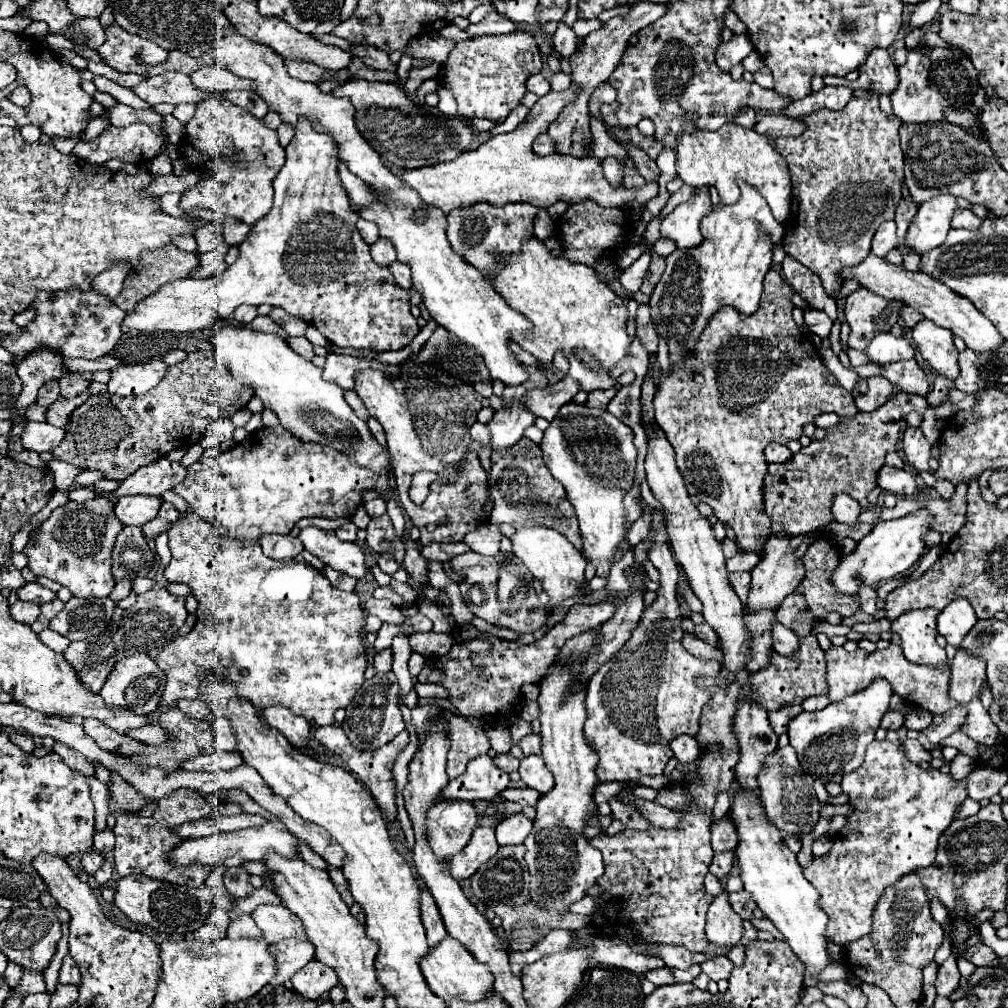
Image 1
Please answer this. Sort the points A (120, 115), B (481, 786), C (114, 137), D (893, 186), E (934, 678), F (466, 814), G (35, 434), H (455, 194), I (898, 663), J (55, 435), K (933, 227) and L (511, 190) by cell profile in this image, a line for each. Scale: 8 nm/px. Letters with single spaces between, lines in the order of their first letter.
A
B
C
D
E I
F
G J
H L
K

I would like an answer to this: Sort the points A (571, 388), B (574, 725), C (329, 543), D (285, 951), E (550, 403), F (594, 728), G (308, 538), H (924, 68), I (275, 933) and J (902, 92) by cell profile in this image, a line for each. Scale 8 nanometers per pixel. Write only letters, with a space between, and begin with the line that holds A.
A E
B
C G
D
F
H J
I

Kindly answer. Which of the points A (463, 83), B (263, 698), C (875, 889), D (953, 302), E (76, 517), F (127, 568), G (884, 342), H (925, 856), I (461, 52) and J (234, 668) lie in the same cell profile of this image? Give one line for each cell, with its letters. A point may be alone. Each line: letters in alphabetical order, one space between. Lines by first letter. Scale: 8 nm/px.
A I
B J
C H
D
E
F
G

